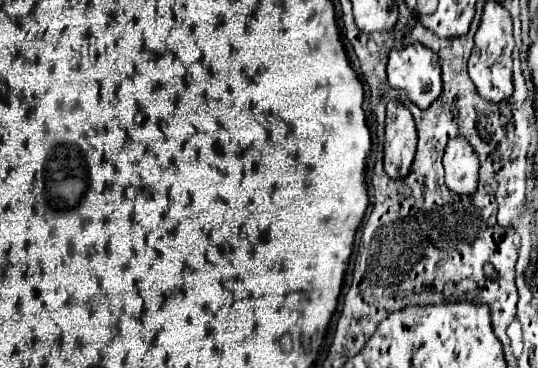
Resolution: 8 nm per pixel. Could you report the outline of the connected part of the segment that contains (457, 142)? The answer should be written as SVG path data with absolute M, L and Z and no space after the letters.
M455 137L447 143L443 155L445 185L457 195L473 195L477 189L479 159L465 139Z

